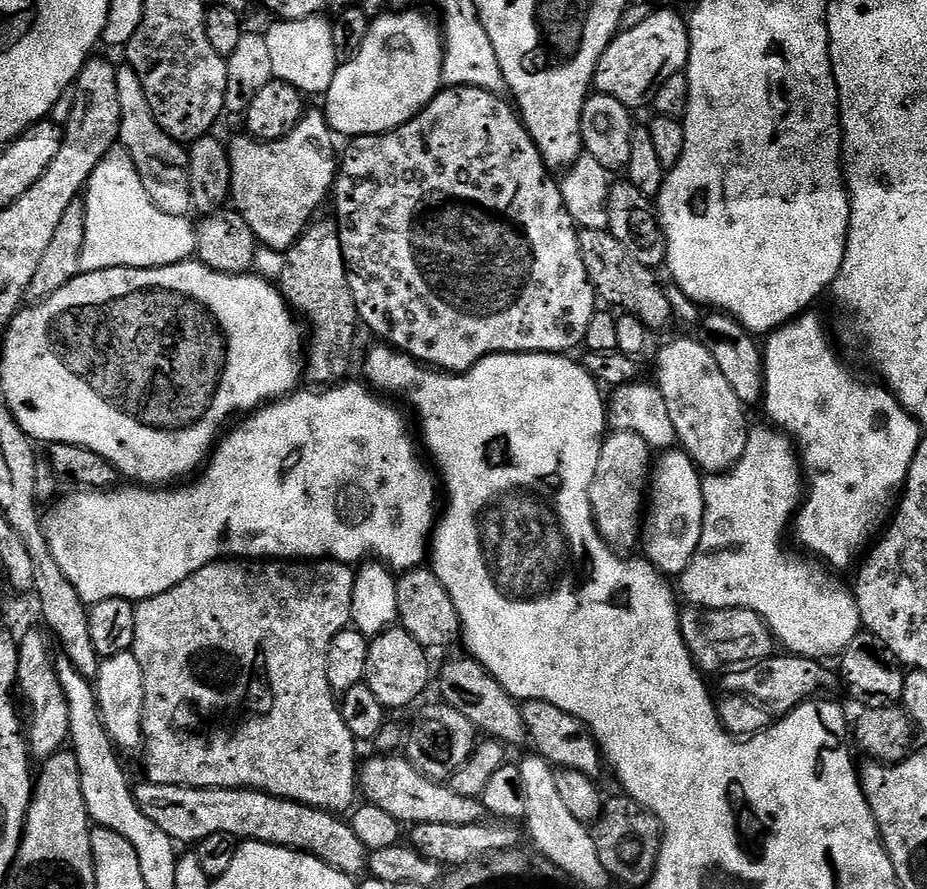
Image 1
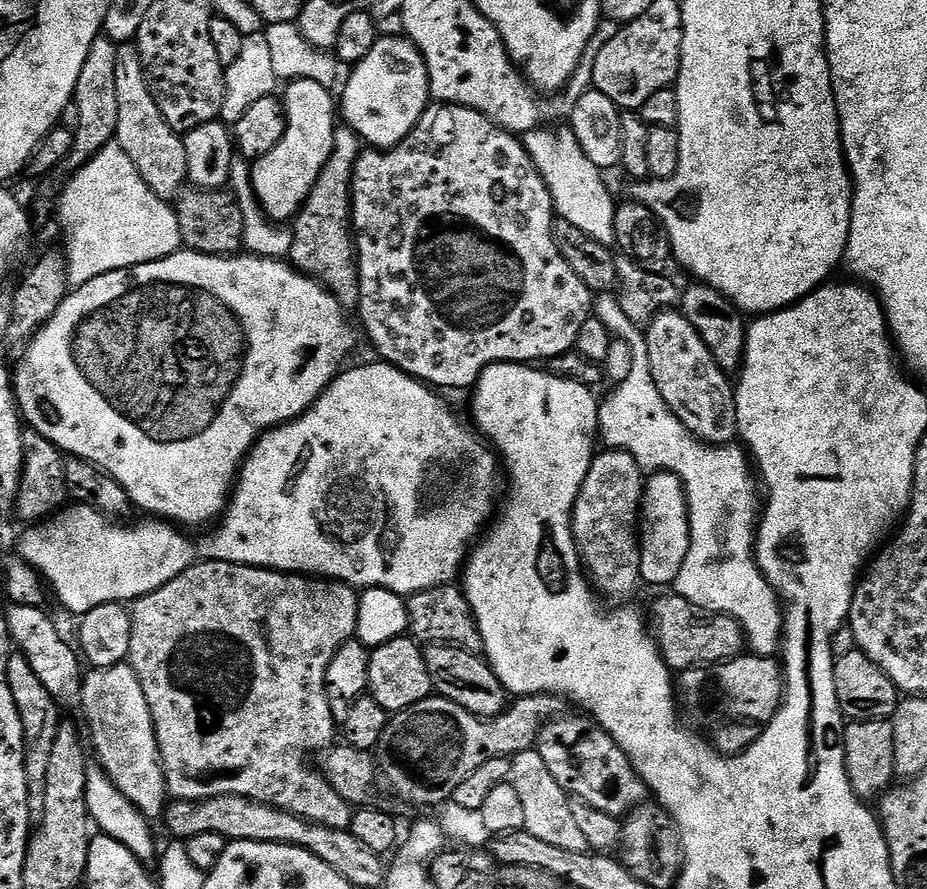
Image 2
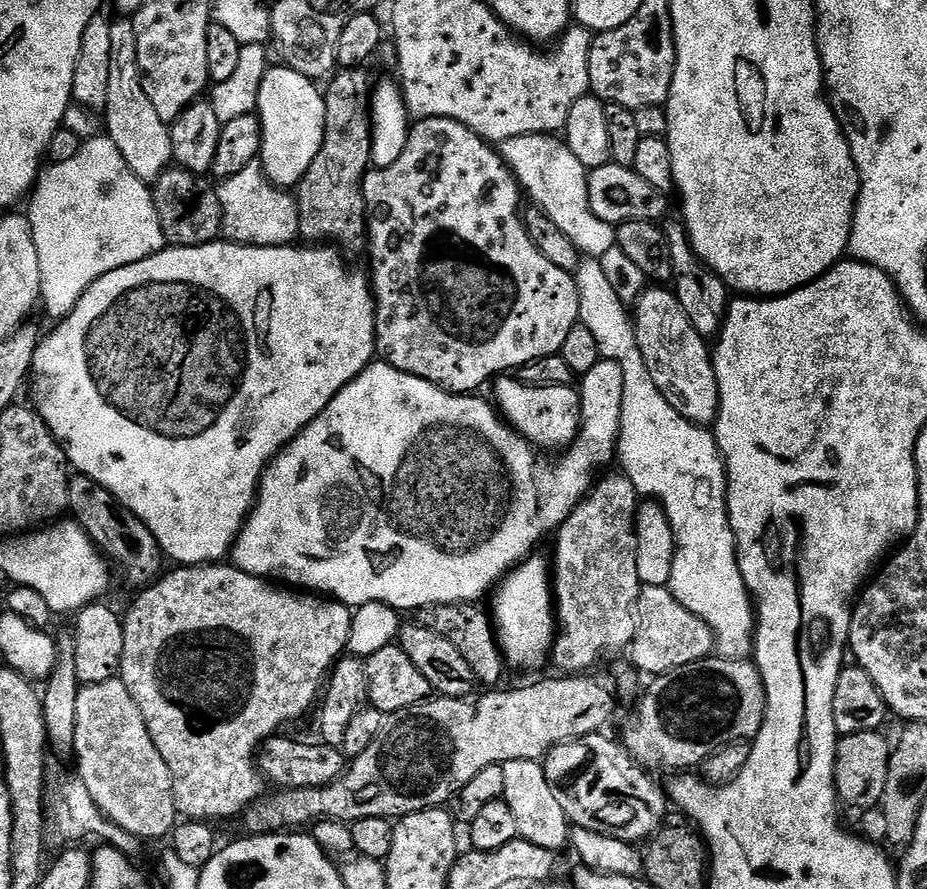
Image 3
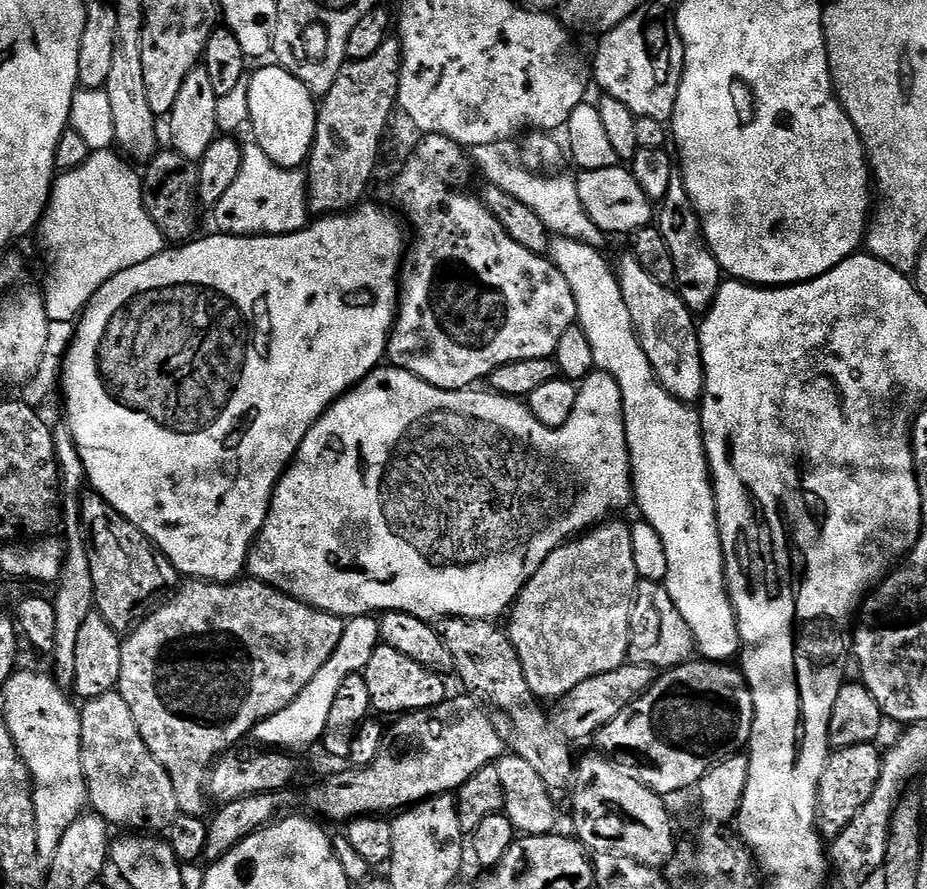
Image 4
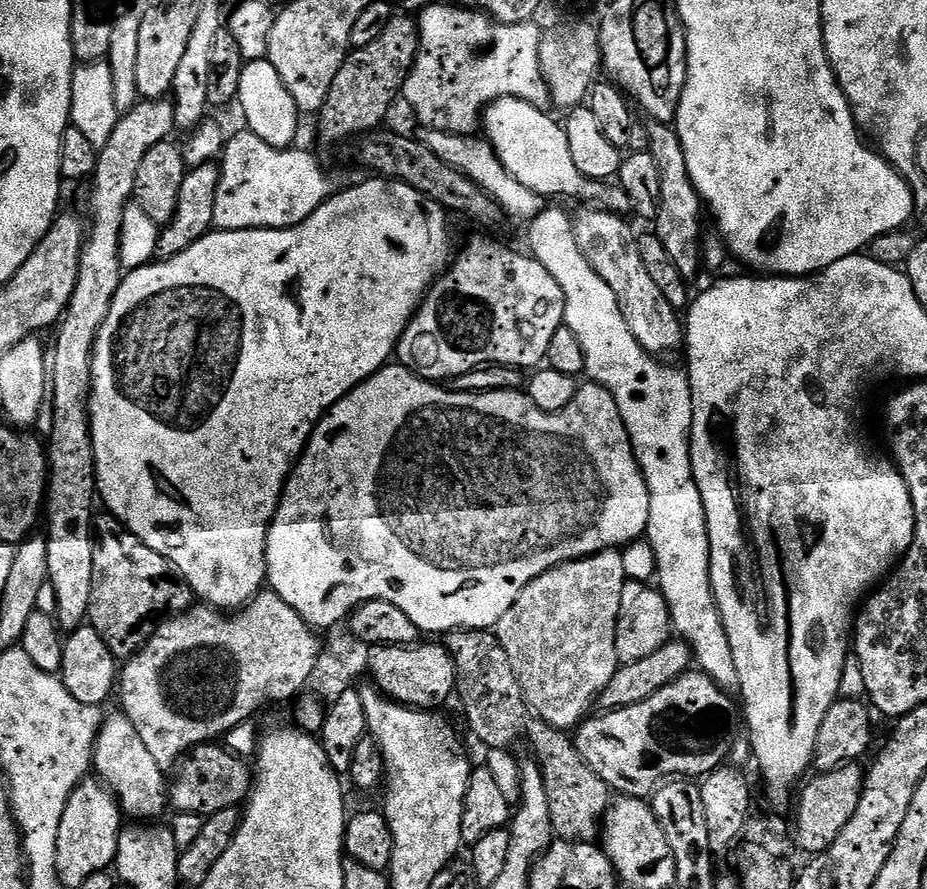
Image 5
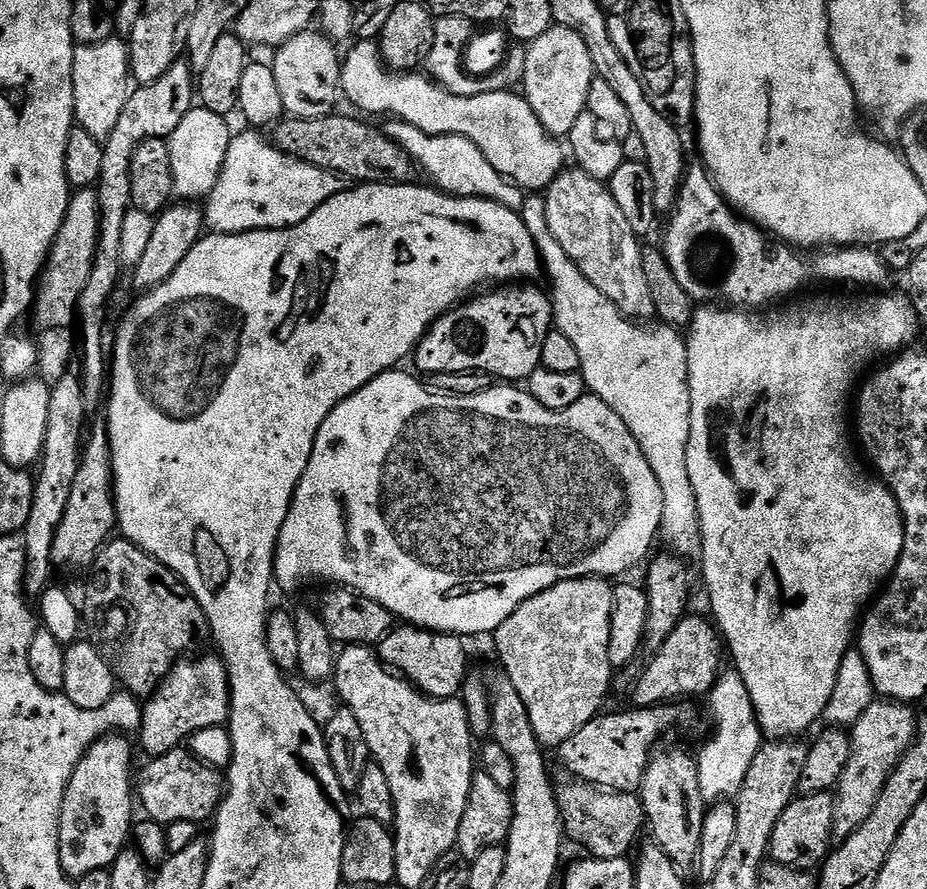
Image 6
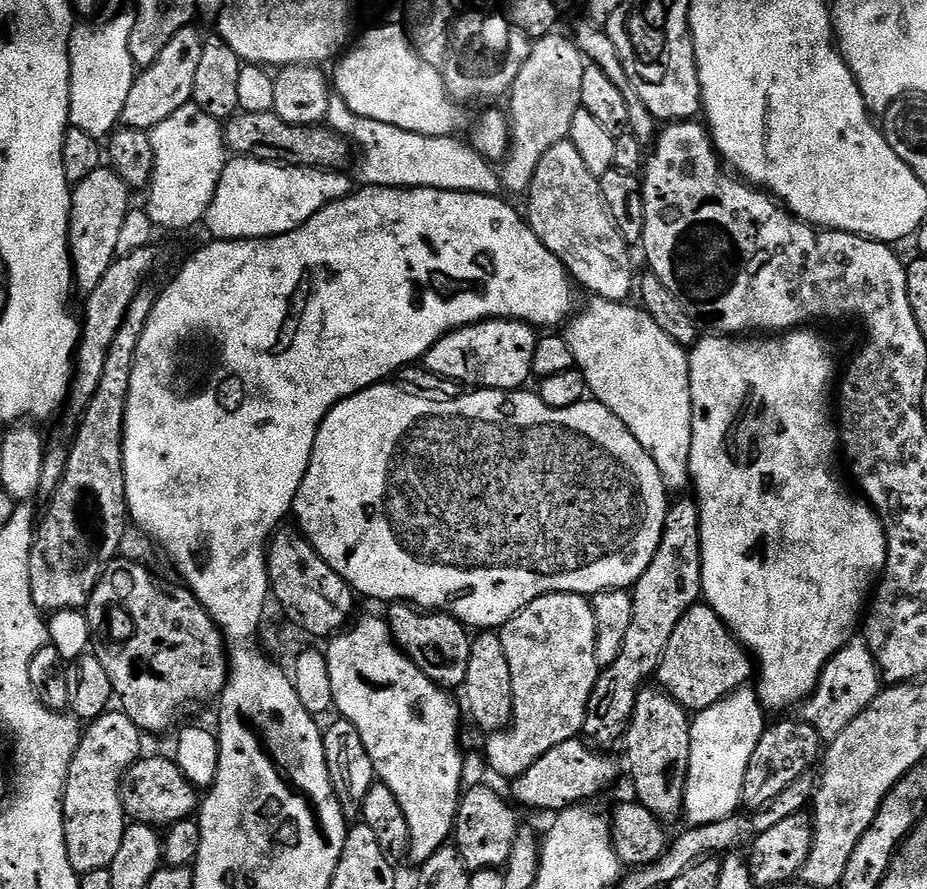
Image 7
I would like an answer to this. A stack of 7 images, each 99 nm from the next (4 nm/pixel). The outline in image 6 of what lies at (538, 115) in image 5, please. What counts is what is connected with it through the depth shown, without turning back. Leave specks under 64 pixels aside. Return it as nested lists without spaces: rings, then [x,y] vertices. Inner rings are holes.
[[[361,40],[353,43],[348,57],[343,57],[340,66],[340,90],[343,99],[349,100],[356,108],[369,112],[372,116],[396,116],[397,121],[414,126],[431,136],[461,136],[470,138],[482,154],[486,154],[486,162],[498,170],[505,180],[516,185],[521,190],[536,194],[547,189],[552,179],[565,167],[564,156],[555,139],[538,122],[534,110],[530,110],[528,101],[523,95],[512,90],[501,90],[499,92],[483,92],[473,96],[455,96],[452,92],[440,87],[435,80],[427,75],[401,74],[389,70],[382,63],[379,43],[376,40]]]

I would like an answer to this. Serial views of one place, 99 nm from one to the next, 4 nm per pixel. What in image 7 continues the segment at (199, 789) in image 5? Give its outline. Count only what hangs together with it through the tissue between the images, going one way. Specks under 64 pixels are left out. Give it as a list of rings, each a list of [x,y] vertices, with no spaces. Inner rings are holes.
[[[147,756],[129,766],[128,773],[120,783],[120,797],[125,817],[138,824],[153,826],[167,826],[179,820],[189,819],[198,808],[198,788],[188,780],[175,759]]]

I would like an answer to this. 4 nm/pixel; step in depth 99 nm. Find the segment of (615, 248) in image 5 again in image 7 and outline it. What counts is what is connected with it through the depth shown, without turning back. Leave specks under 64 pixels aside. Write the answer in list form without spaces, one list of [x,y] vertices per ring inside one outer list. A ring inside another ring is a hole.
[[[569,139],[558,142],[542,154],[538,170],[526,193],[528,225],[538,238],[563,262],[577,285],[593,297],[624,302],[634,292],[630,245],[622,238],[614,218],[608,213],[598,177],[586,170],[586,162],[574,150]]]

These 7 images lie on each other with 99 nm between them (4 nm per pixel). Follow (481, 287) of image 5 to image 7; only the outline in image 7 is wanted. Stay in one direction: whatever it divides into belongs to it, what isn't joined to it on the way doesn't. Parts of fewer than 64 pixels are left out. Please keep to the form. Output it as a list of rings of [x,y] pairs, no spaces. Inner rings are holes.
[[[482,320],[478,324],[467,324],[464,328],[456,328],[448,332],[422,358],[423,367],[438,374],[442,378],[457,380],[462,386],[472,390],[497,388],[503,392],[520,390],[532,376],[534,362],[534,346],[538,339],[537,329],[520,320]]]

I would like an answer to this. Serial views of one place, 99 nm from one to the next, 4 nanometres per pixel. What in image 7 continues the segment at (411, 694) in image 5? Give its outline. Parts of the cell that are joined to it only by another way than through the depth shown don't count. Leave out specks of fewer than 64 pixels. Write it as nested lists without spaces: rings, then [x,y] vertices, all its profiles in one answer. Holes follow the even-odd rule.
[[[392,602],[387,608],[392,638],[412,659],[414,666],[418,666],[418,670],[422,670],[422,674],[426,674],[426,678],[433,680],[439,688],[459,689],[466,678],[466,669],[470,667],[472,636],[469,629],[446,612],[418,610],[416,605],[407,602]]]

